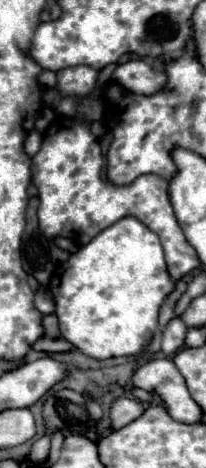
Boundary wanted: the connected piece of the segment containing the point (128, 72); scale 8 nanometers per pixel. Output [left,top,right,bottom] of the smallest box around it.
[112,58,166,94]

